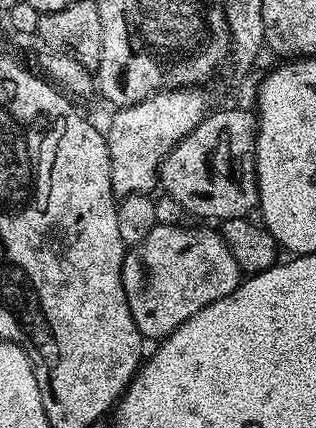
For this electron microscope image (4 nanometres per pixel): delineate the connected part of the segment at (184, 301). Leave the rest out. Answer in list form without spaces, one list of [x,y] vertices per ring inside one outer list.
[[[185,224],[158,225],[139,245],[126,250],[122,264],[122,286],[143,338],[161,339],[176,331],[196,311],[224,299],[241,285],[244,274],[232,259],[221,232],[214,229],[185,229]]]

